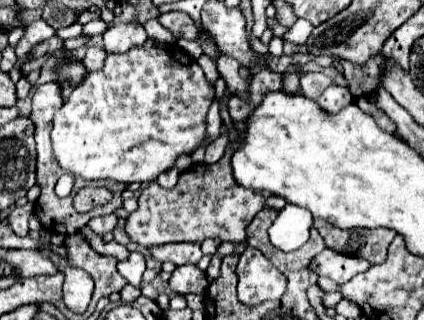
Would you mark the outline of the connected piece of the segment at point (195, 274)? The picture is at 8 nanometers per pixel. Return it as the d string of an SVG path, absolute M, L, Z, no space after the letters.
M181 265L171 273L169 287L175 293L205 293L207 291L207 277L195 265Z

